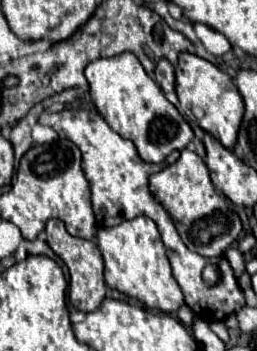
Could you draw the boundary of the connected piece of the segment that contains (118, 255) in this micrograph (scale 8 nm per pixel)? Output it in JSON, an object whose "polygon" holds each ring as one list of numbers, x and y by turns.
{"polygon":[[136,217,130,221,122,221,116,227,100,229,96,239,98,239,98,249,104,257,106,285,126,293,128,297,142,301,150,309,158,309,164,313,178,311,178,307,184,303,184,297,172,275,164,243,152,219]]}

